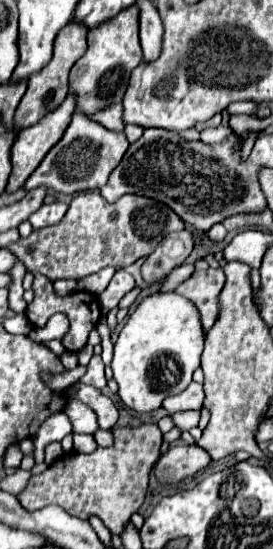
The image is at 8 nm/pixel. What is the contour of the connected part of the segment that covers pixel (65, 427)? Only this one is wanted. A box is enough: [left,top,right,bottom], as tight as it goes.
[34,412,72,464]

